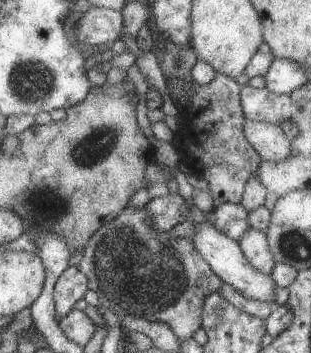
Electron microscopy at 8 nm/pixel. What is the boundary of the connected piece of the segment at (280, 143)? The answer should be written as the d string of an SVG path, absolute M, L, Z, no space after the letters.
M246 120L242 129L263 162L280 163L290 155L290 139L278 125Z

